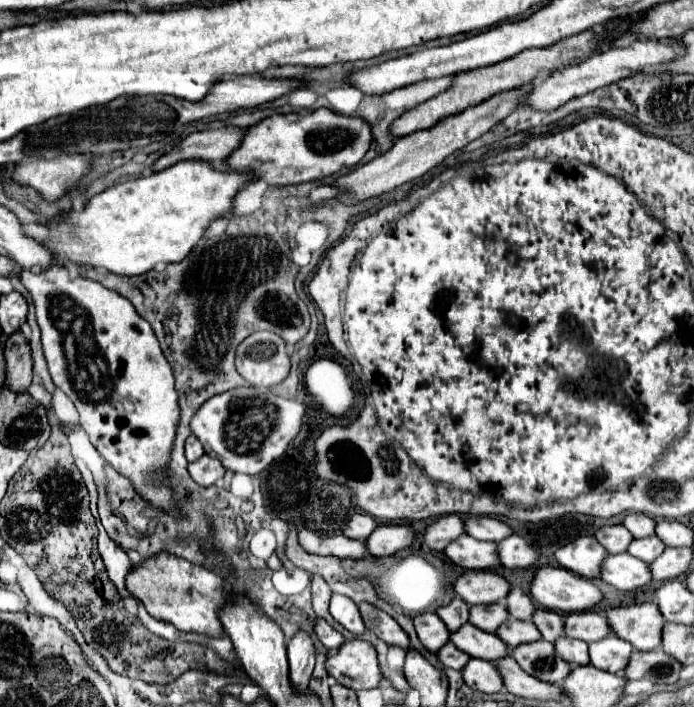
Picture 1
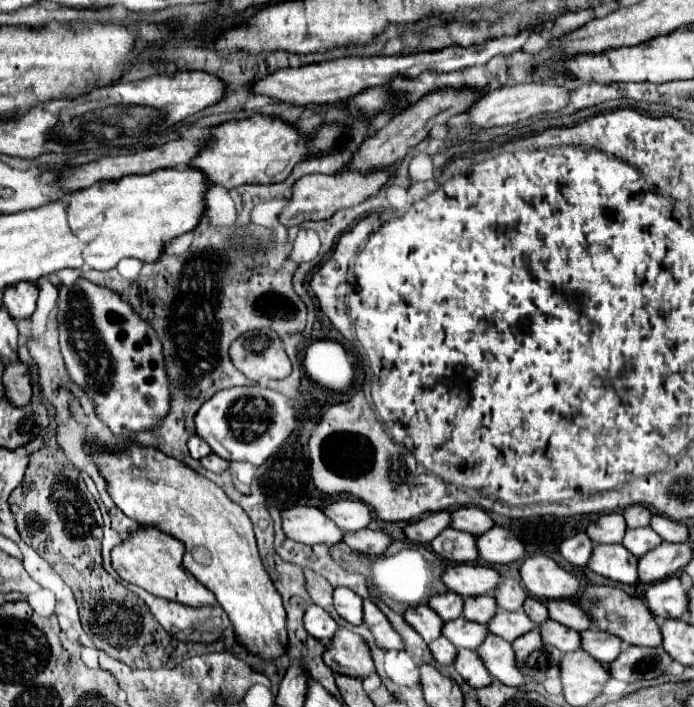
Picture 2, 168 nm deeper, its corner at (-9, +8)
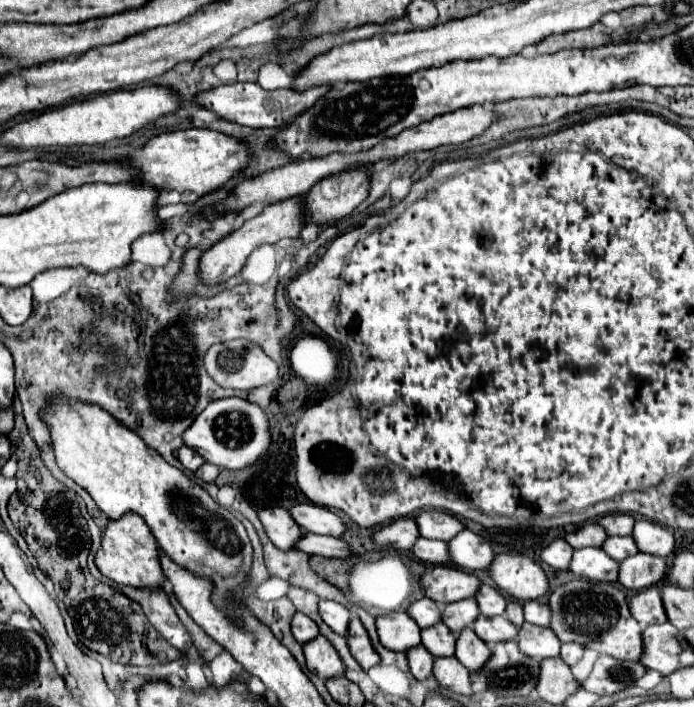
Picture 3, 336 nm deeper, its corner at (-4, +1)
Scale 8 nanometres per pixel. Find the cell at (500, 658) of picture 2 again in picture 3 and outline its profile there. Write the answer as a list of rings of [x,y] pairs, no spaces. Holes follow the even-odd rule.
[[[464,627],[456,639],[456,653],[454,655],[468,671],[474,673],[490,657],[490,647],[486,643],[482,643],[470,627]]]

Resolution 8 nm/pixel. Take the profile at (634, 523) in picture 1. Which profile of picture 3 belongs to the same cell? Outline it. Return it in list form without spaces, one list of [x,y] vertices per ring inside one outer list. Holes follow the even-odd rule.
[[[612,513],[612,515],[600,517],[598,525],[606,531],[608,537],[612,537],[612,535],[630,535],[630,531],[634,527],[634,519],[630,515]]]

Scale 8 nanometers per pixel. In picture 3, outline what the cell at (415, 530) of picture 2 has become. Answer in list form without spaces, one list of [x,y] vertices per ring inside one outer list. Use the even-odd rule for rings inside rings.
[[[396,519],[384,527],[380,527],[372,541],[380,547],[396,547],[396,549],[410,549],[414,545],[414,539],[418,539],[418,527],[412,519]]]

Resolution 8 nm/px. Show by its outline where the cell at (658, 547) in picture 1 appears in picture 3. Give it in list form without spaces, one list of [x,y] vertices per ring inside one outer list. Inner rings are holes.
[[[608,537],[604,543],[602,543],[602,551],[606,555],[610,555],[612,559],[616,559],[618,563],[630,555],[636,555],[638,549],[634,547],[634,539],[630,537]]]

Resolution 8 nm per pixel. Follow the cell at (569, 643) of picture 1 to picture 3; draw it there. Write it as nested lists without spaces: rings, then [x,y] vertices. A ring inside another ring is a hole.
[[[522,623],[516,635],[518,649],[532,657],[532,659],[546,659],[546,657],[558,657],[560,641],[548,627],[538,627],[532,623]]]

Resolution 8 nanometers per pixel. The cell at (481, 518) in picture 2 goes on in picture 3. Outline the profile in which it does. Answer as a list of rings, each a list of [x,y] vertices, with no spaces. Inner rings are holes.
[[[422,511],[414,521],[422,537],[438,541],[448,541],[464,529],[464,525],[454,515],[448,515],[444,511]]]

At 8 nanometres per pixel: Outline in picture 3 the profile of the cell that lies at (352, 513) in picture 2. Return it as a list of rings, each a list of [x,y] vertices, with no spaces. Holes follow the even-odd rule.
[[[296,503],[288,509],[288,513],[302,529],[316,533],[316,535],[340,537],[346,529],[342,519],[336,513],[314,503]]]

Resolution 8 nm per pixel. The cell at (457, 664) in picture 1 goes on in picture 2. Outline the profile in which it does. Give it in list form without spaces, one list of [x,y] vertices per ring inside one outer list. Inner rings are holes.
[[[441,636],[439,640],[435,640],[435,642],[431,642],[429,648],[431,648],[435,660],[437,660],[441,666],[453,664],[453,660],[455,660],[455,656],[457,656],[457,648],[455,648],[447,638],[443,638],[443,636]]]

